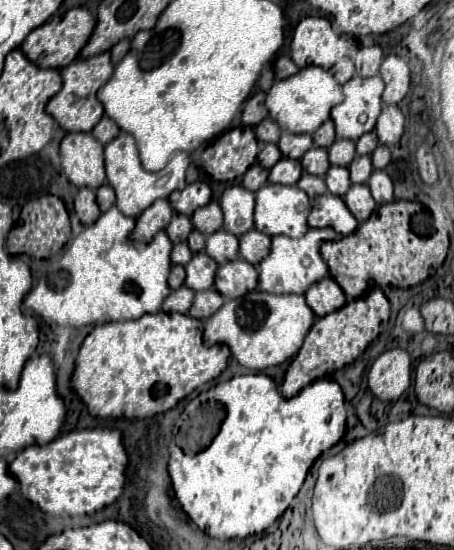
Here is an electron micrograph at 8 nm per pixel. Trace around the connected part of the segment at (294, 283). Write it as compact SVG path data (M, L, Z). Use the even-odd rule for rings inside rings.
M309 229L303 237L293 239L287 235L277 235L271 239L269 255L259 263L259 289L267 293L305 293L315 281L327 277L329 269L319 255L319 245L323 241L335 239L333 229Z

